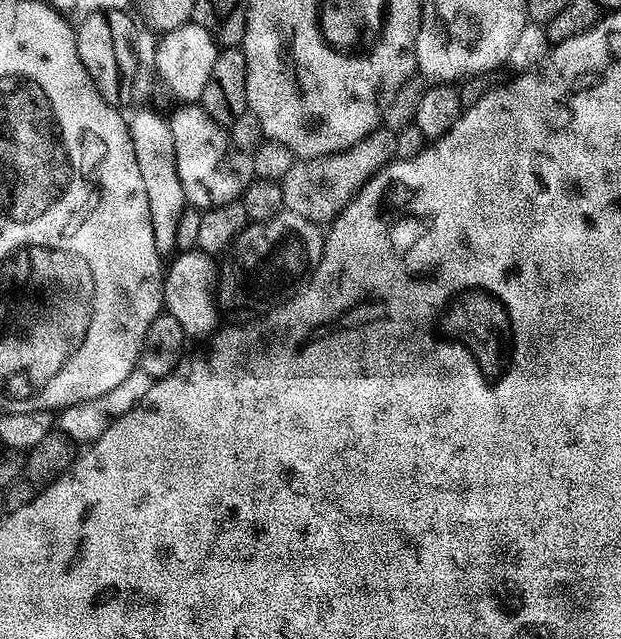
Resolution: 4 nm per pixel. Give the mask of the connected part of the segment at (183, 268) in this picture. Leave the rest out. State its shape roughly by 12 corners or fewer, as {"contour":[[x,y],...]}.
{"contour":[[204,251],[172,256],[163,307],[190,340],[218,330],[219,267]]}

